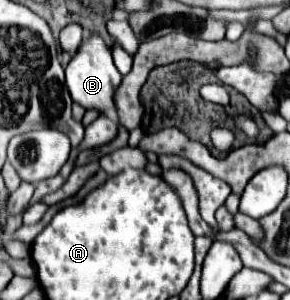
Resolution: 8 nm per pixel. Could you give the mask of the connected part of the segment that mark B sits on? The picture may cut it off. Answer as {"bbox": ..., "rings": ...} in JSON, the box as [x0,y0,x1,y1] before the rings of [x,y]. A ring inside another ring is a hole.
{"bbox":[66,35,122,115],"rings":[[[98,35],[88,37],[80,45],[80,49],[72,55],[72,61],[66,67],[66,87],[72,95],[72,101],[82,105],[84,109],[98,109],[102,115],[114,109],[114,91],[120,85],[120,81],[122,81],[122,75],[118,73],[112,61],[112,51]]]}

